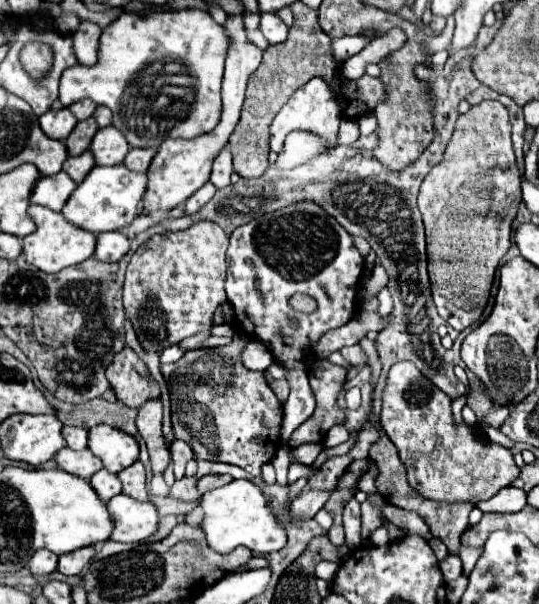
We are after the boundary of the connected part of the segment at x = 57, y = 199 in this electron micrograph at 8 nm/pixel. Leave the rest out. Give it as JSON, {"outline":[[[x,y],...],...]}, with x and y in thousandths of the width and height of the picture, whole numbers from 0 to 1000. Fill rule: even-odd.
{"outline":[[[108,285],[100,291],[78,291],[59,318],[59,338],[74,338],[100,351],[111,351],[137,315],[141,301],[122,285]]]}

